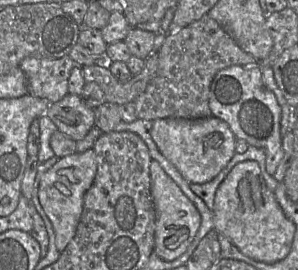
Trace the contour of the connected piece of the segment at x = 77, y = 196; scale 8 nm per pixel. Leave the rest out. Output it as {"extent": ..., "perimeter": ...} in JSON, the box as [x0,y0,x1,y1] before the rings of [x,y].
{"extent":[38,149,97,253],"perimeter":[[[93,149],[83,153],[59,158],[43,175],[38,191],[40,204],[51,221],[56,247],[61,253],[76,234],[81,219],[85,193],[92,186],[97,172],[96,156]]]}

